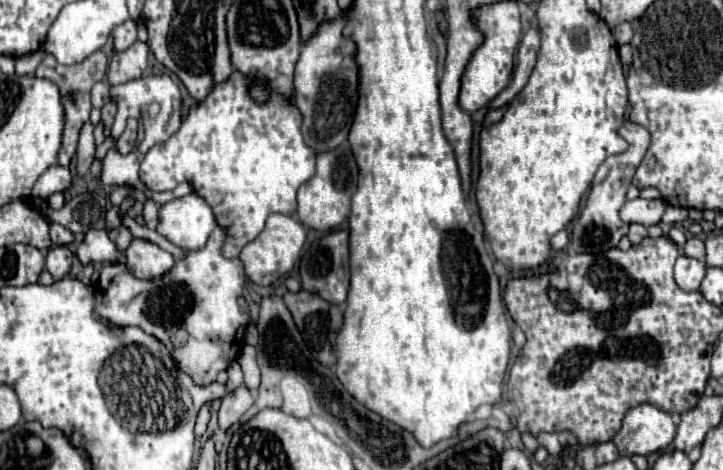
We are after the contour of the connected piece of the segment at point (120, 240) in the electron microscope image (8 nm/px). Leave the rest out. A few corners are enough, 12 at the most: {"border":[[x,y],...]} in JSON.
{"border":[[123,225],[109,231],[109,239],[119,247],[127,249],[131,231]]}

